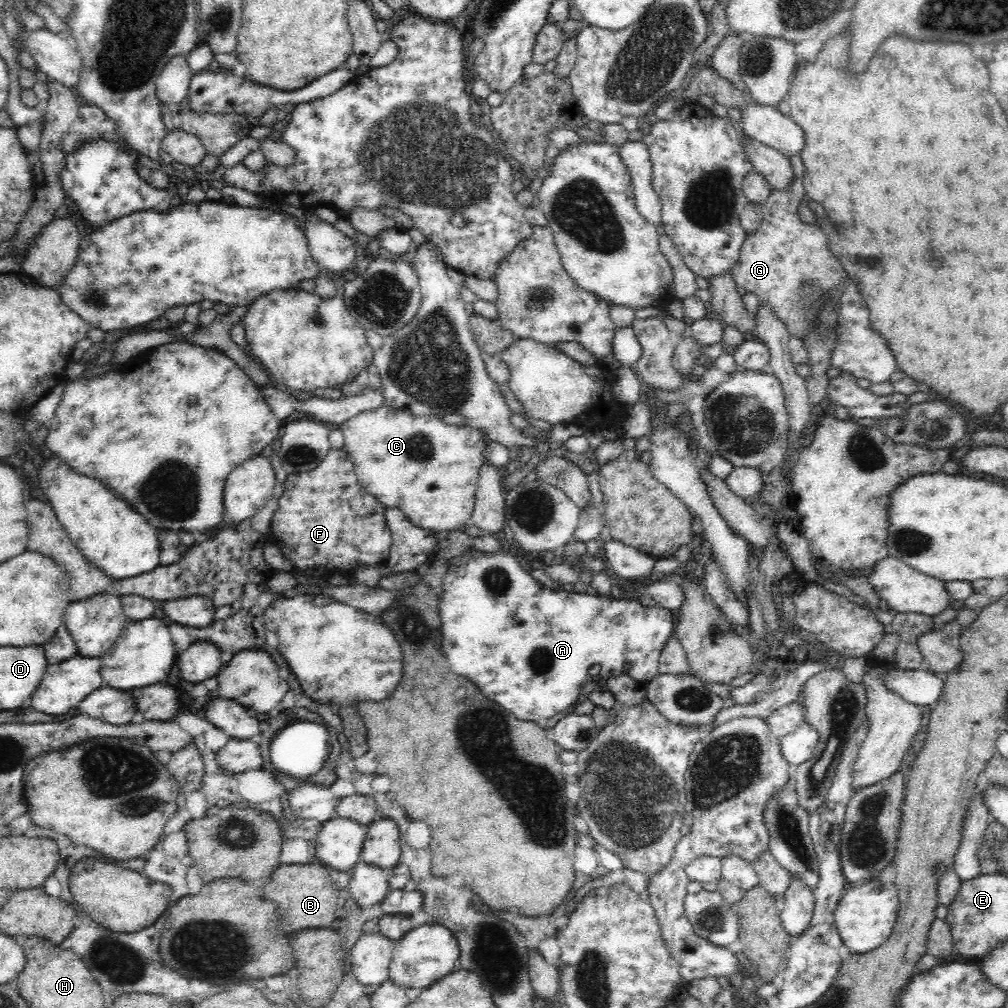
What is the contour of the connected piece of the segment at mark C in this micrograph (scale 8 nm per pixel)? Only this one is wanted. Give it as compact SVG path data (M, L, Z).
M384 404L384 406L378 408L378 410L368 410L368 412L357 414L354 418L343 422L339 426L339 429L344 433L344 448L349 458L355 464L355 474L357 475L360 487L374 496L382 507L385 509L400 509L414 526L428 530L432 532L432 534L439 532L450 533L454 530L462 530L471 523L473 510L475 509L476 486L480 468L482 468L483 464L486 462L484 455L488 443L480 430L472 428L471 426L448 425L442 421L442 418L434 415L412 416L408 410L396 410L396 408L388 406L388 404Z

